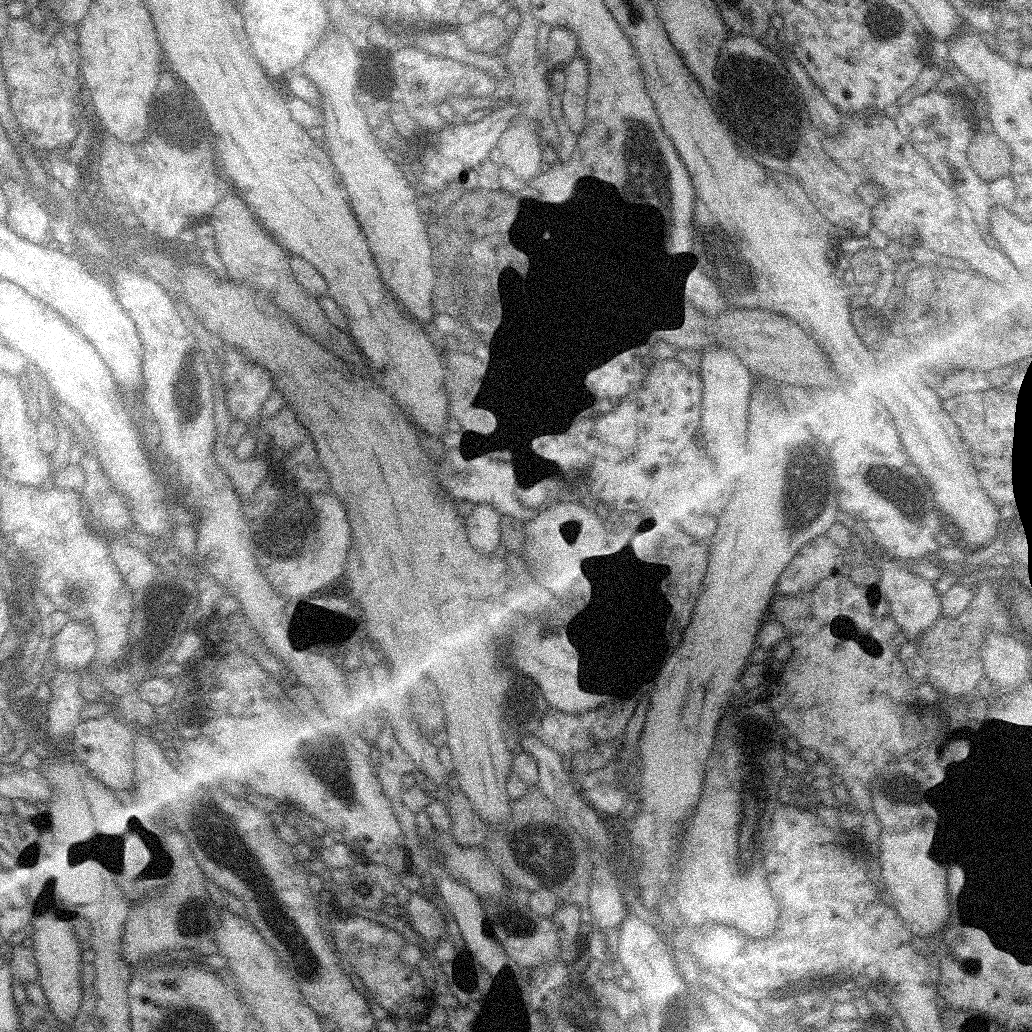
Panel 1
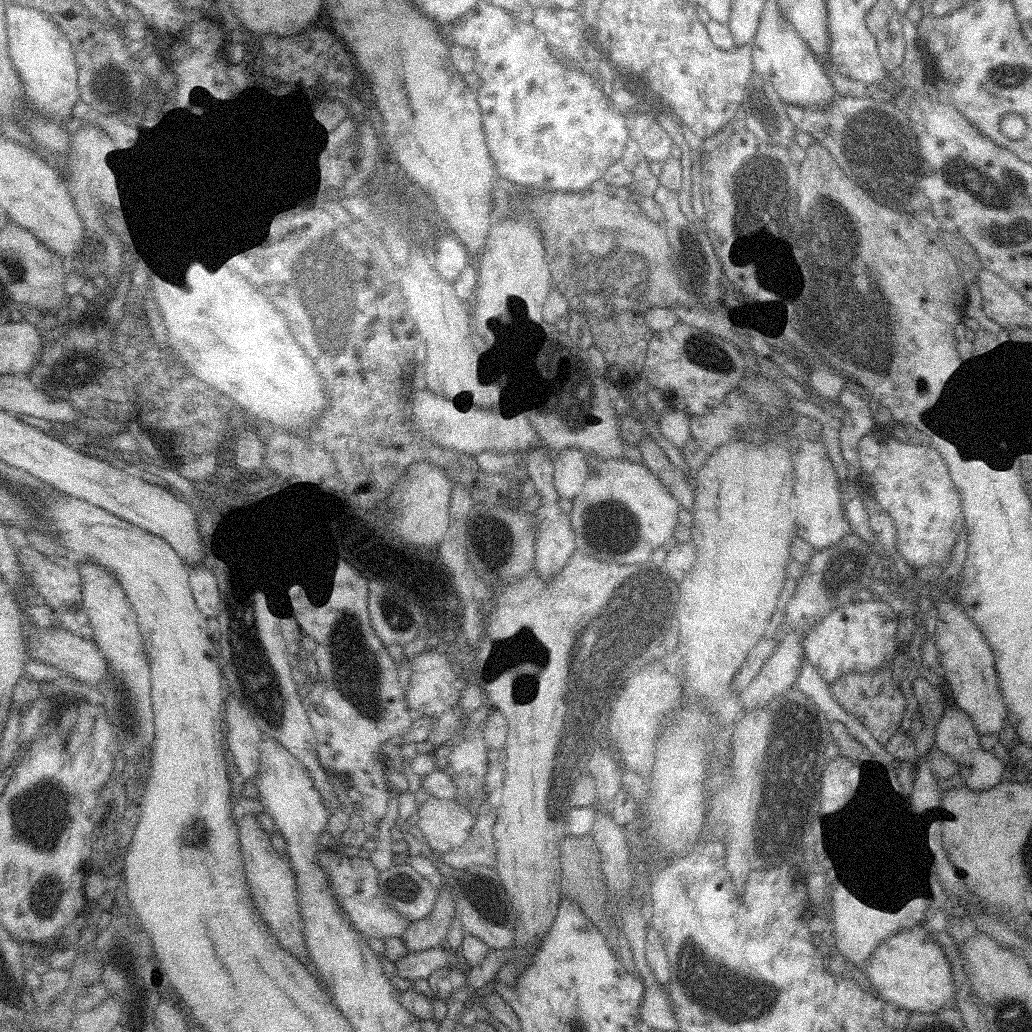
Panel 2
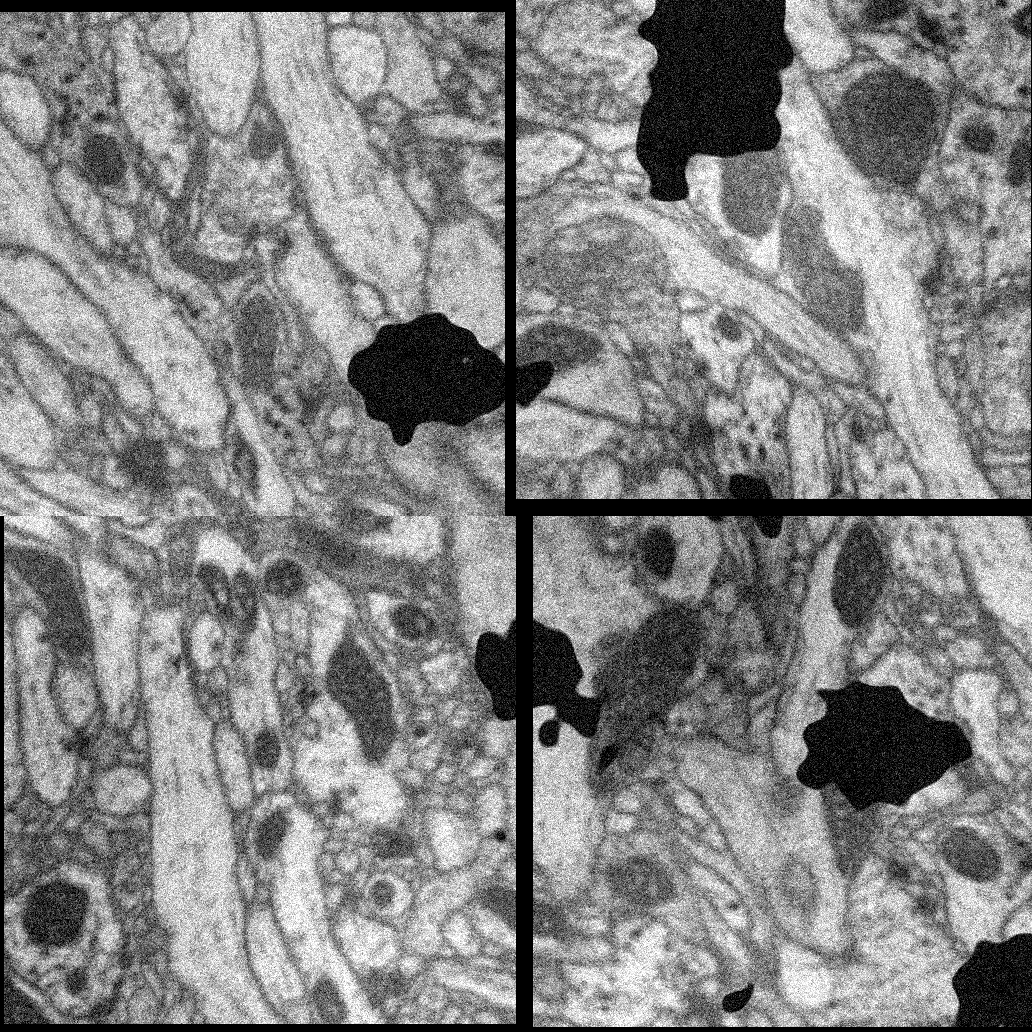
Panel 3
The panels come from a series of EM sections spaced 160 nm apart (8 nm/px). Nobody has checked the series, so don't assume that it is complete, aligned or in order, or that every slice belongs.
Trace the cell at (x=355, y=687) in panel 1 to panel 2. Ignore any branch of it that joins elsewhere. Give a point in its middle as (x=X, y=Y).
(x=480, y=850)

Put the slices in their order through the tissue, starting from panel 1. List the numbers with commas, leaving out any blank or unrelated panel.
1, 3, 2

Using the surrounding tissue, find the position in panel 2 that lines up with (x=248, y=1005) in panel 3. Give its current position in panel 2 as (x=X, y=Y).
(x=241, y=961)

